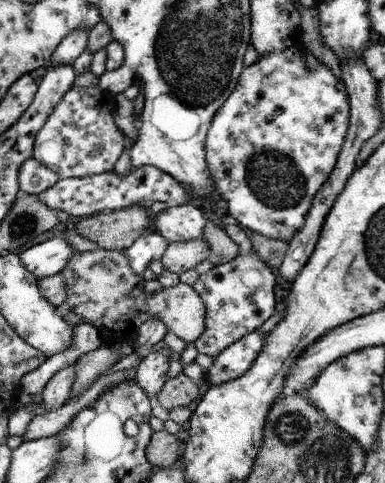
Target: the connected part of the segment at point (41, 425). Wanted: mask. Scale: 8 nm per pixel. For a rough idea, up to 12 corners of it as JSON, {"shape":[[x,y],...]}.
{"shape":[[136,370],[99,376],[86,392],[56,412],[34,416],[23,440],[58,434],[106,390],[135,380]]}

